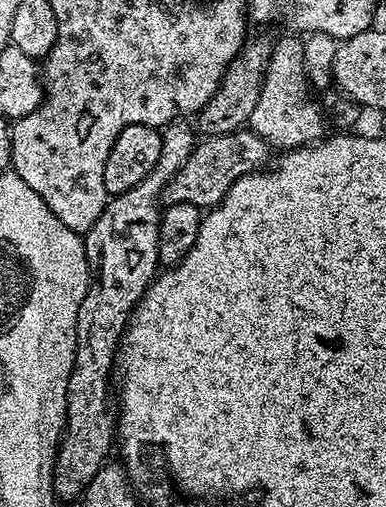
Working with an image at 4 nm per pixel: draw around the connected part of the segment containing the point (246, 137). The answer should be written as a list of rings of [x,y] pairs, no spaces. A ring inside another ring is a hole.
[[[243,129],[227,135],[212,135],[203,138],[195,146],[188,161],[184,161],[182,168],[166,184],[160,196],[161,202],[166,205],[191,203],[199,209],[209,209],[217,205],[237,179],[249,171],[265,168],[271,159],[272,148],[260,138],[257,131]]]

